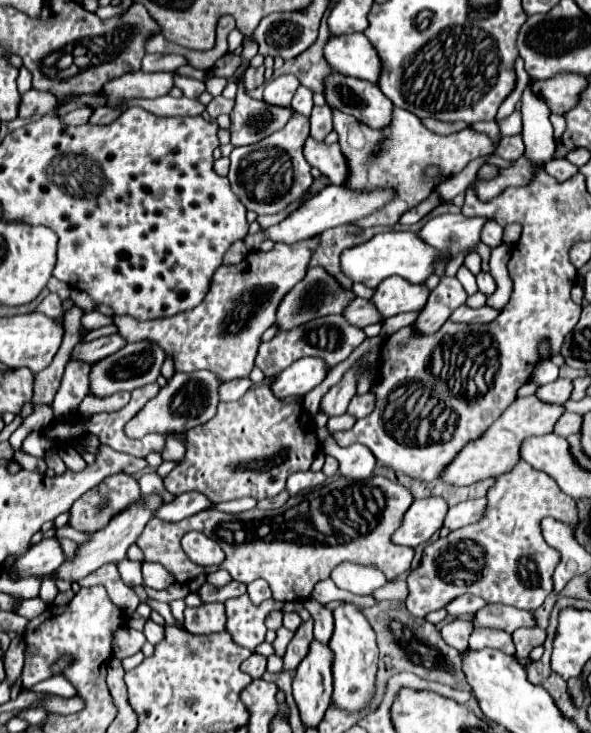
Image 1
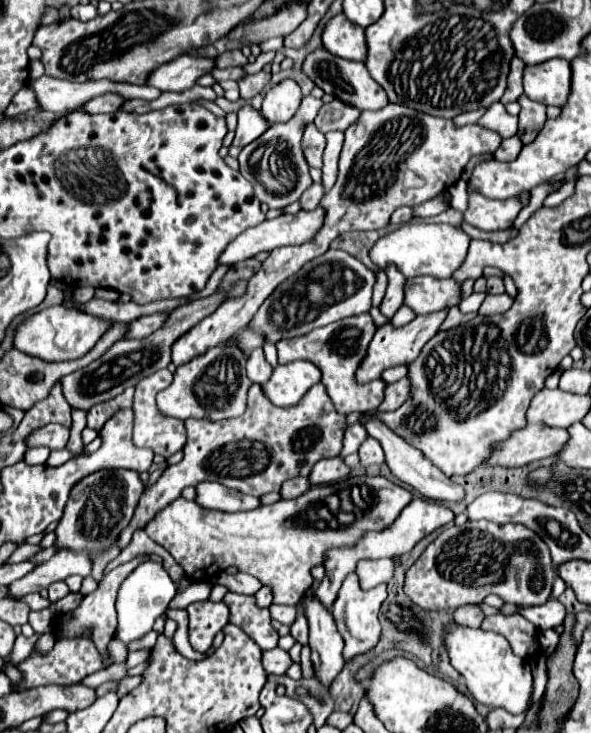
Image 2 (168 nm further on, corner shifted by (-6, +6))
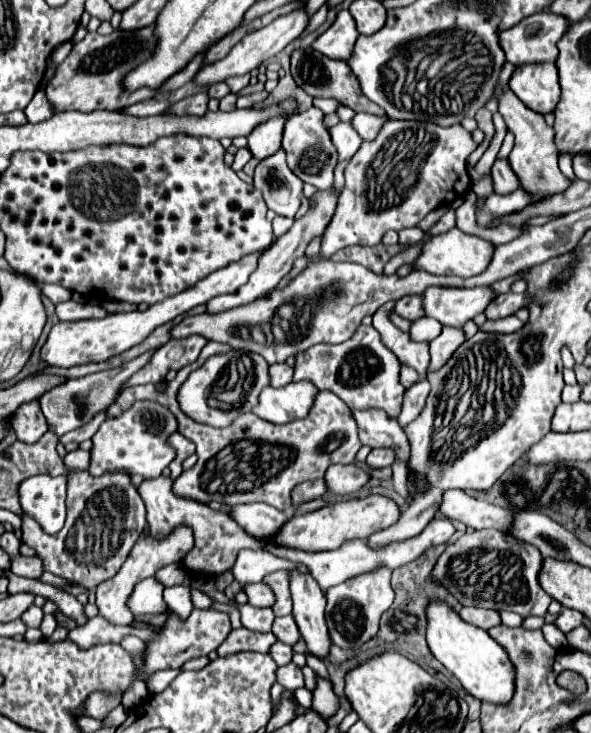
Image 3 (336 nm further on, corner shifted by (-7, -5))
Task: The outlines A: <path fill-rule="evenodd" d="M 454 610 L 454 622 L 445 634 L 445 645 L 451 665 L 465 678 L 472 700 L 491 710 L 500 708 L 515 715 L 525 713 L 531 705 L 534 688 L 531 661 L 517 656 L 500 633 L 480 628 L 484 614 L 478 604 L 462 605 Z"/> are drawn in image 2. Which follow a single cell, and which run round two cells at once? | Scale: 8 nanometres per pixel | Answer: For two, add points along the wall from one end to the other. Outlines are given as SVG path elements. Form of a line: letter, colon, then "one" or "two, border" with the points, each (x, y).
A: two, border (453, 623), (464, 627), (479, 628)

